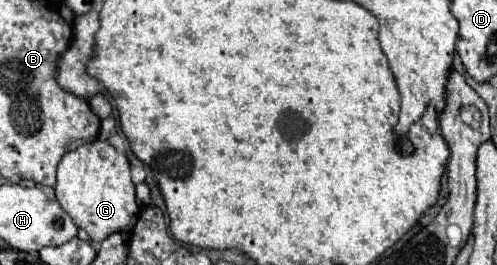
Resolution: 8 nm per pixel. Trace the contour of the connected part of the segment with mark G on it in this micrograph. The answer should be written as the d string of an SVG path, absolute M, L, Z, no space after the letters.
M105 140L83 144L63 156L57 170L55 196L71 220L83 228L93 242L103 242L115 232L129 234L139 218L135 184L131 180L129 160Z

